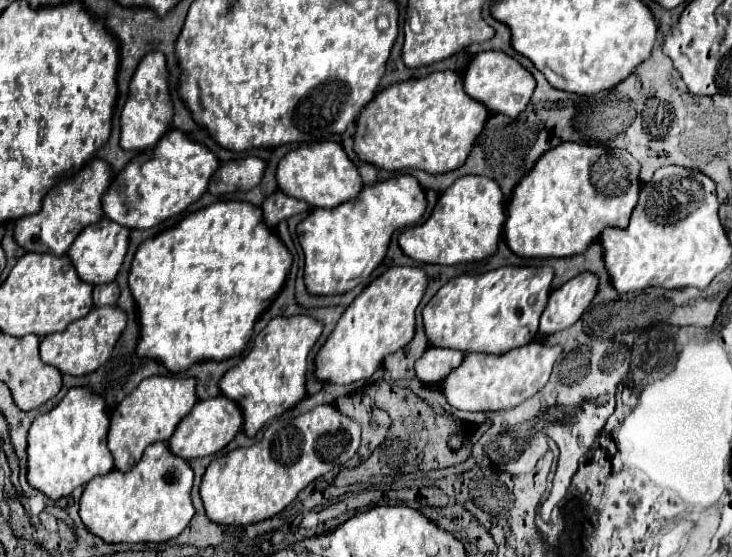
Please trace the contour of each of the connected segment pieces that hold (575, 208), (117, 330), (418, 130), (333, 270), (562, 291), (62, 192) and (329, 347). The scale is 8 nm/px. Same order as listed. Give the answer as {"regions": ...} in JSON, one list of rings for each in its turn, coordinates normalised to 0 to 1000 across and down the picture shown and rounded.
{"regions":[[[[766,257],[766,260],[755,264],[755,268],[750,268],[731,293],[731,300],[723,307],[723,314],[717,321],[712,321],[706,329],[706,336],[701,339],[701,350],[698,350],[695,364],[693,364],[693,393],[690,393],[690,408],[687,408],[690,433],[693,433],[695,447],[709,461],[780,461],[780,458],[791,458],[821,422],[821,415],[827,408],[854,408],[859,400],[862,379],[865,379],[865,372],[870,364],[870,354],[873,354],[873,339],[876,339],[873,293],[854,268],[824,268],[824,264],[807,264],[807,260],[791,260],[791,257]]],[[[127,551],[116,569],[100,576],[86,598],[64,601],[56,612],[56,648],[64,655],[78,659],[83,670],[92,673],[119,673],[143,655],[152,641],[154,623],[171,591],[173,566],[163,551]]],[[[622,127],[589,131],[518,163],[490,203],[482,268],[493,289],[518,303],[611,311],[635,293],[665,214],[668,199],[635,167],[633,145]]],[[[537,314],[529,325],[496,336],[493,346],[482,361],[471,361],[471,368],[455,375],[425,375],[422,386],[406,404],[406,425],[417,458],[414,501],[419,522],[425,530],[463,530],[493,512],[507,494],[507,487],[523,469],[534,422],[559,404],[572,400],[581,375],[581,346],[564,314]]],[[[794,490],[764,519],[753,522],[750,544],[739,566],[736,598],[747,605],[753,598],[780,587],[805,551],[807,537],[816,526],[816,512],[818,501],[810,490]]],[[[127,285],[122,296],[116,296],[111,307],[105,307],[100,318],[83,325],[78,339],[70,339],[59,361],[59,375],[53,382],[45,382],[40,390],[29,390],[20,397],[20,433],[34,451],[45,454],[70,454],[70,458],[89,458],[102,433],[102,425],[111,418],[113,408],[127,404],[138,393],[138,354],[149,339],[154,325],[152,300],[138,289]]],[[[534,479],[510,501],[471,555],[430,641],[430,677],[460,691],[504,680],[523,641],[553,623],[567,601],[567,555],[583,519],[583,494],[572,479]]]]}

